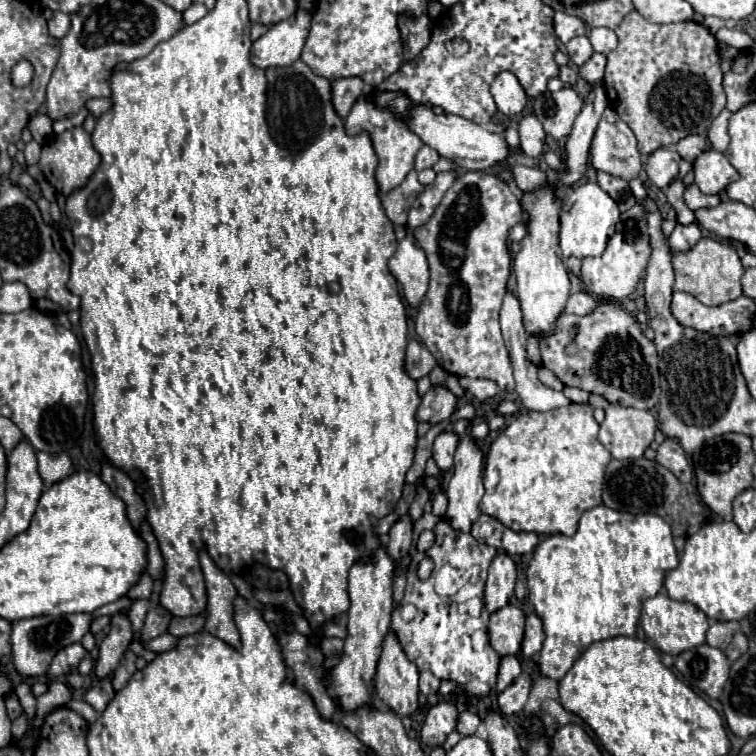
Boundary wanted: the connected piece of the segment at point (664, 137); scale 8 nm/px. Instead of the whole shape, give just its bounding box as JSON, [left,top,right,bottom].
[604,11,726,155]

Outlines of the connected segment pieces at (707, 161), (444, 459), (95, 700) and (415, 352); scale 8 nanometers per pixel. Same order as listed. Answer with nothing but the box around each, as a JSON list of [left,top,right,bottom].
[[692,149,738,193],[434,431,458,471],[84,679,114,713],[406,341,436,379]]

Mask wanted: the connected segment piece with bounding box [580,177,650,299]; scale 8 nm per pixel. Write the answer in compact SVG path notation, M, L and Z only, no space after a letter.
M640 177L630 179L630 189L636 197L636 205L620 215L620 221L616 225L616 233L610 237L604 255L582 259L580 279L584 281L588 291L596 293L602 299L624 299L624 297L628 297L636 289L636 285L642 277L642 271L646 269L648 257L650 257L650 245L648 245L648 233L646 233L646 213L642 209L642 197L646 197L642 179Z

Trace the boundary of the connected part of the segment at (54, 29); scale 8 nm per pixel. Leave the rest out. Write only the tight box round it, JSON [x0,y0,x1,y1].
[48,11,70,39]

